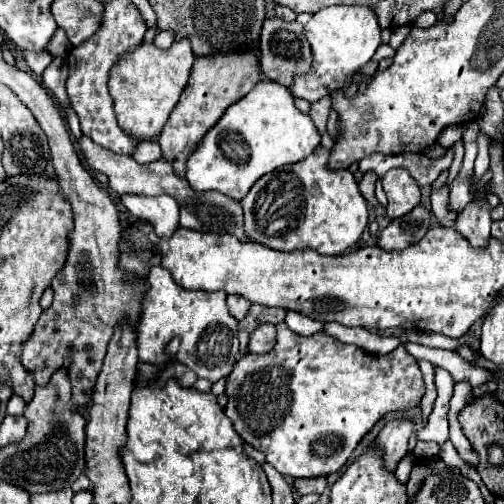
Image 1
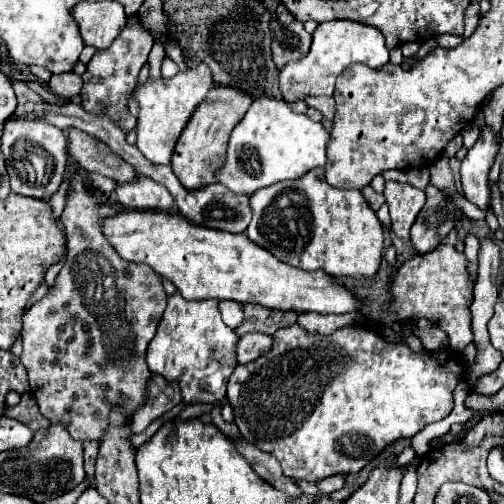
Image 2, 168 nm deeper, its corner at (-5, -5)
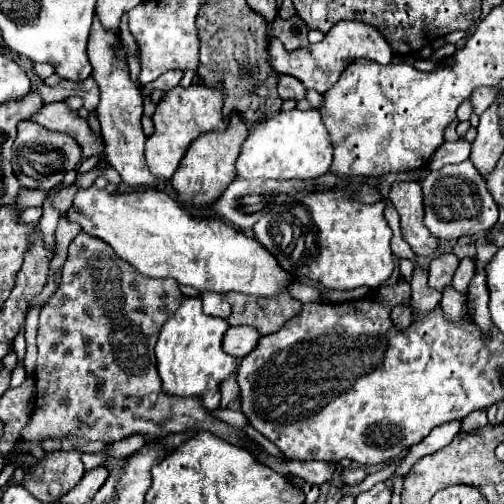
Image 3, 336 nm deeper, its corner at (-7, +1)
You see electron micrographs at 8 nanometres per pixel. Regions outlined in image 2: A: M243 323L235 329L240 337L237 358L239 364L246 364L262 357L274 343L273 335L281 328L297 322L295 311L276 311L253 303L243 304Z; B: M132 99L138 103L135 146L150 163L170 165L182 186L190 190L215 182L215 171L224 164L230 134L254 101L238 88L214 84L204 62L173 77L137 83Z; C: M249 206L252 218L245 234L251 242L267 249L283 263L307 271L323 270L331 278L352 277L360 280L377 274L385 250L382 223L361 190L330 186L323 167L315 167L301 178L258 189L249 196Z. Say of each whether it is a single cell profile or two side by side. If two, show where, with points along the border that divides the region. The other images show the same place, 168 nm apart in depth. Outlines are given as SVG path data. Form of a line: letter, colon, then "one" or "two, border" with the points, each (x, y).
A: two, border (272, 336), (255, 331), (243, 334), (240, 337)
B: two, border (213, 83), (205, 96), (194, 107), (181, 129), (173, 147), (169, 164)
C: one

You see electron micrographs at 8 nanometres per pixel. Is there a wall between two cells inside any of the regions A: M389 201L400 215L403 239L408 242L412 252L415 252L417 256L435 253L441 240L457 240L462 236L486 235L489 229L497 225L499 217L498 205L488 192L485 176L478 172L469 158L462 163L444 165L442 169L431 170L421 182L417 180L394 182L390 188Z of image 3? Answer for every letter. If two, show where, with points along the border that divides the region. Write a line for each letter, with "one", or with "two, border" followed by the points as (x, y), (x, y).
A: two, border (421, 182), (420, 188), (424, 211), (423, 224), (440, 240)

